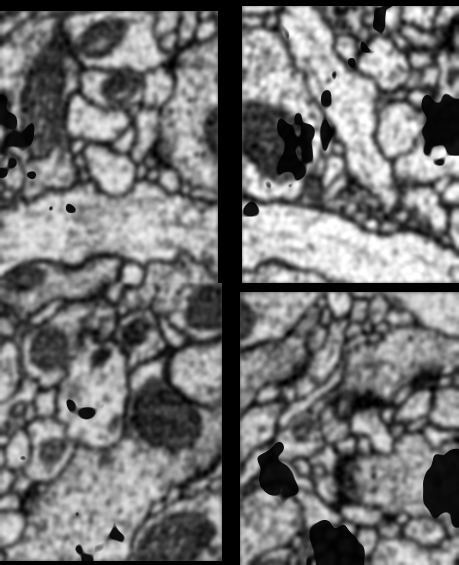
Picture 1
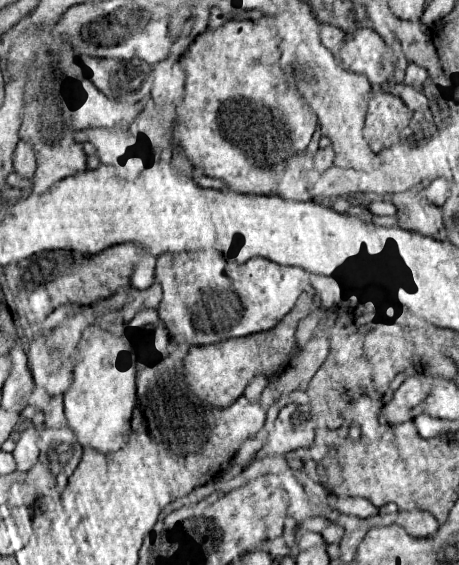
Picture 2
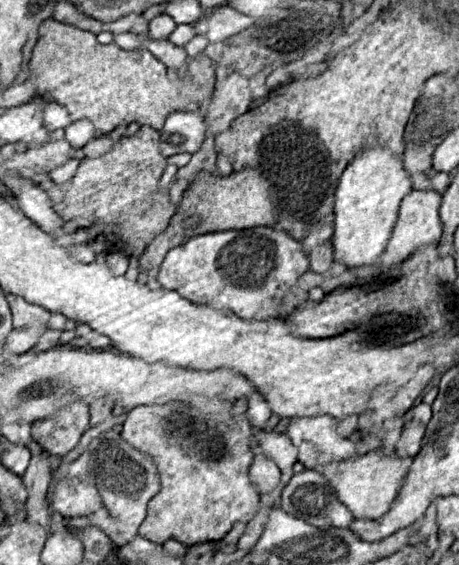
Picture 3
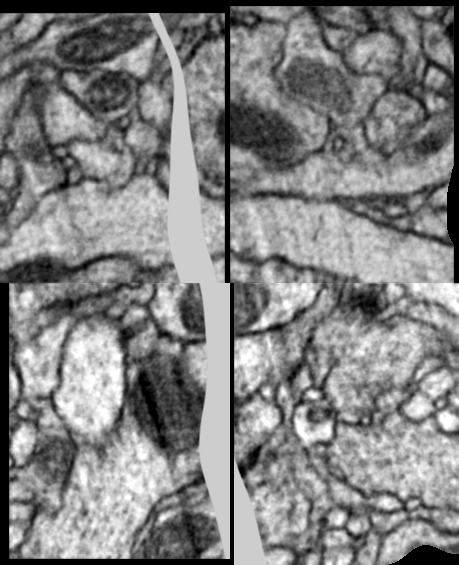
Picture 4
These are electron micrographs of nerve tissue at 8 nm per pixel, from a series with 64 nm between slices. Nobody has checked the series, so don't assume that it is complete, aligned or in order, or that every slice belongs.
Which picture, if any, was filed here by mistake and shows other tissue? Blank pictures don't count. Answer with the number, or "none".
none

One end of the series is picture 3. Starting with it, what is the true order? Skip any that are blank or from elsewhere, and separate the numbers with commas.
3, 4, 2, 1

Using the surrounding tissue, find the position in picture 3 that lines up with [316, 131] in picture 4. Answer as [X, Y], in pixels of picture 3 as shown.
[136, 424]

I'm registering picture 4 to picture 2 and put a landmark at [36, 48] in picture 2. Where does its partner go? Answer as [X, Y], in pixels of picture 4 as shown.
[17, 63]

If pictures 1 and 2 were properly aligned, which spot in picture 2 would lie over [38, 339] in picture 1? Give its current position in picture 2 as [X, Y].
[46, 343]

